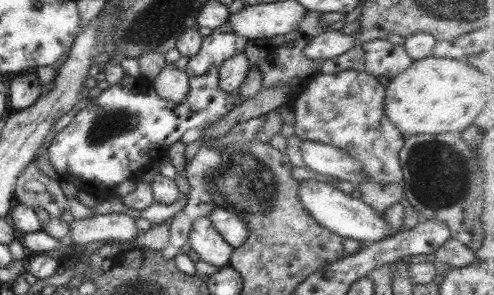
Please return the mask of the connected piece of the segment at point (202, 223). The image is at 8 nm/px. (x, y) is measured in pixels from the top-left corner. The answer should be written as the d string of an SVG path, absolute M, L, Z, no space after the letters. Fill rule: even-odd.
M208 215L192 221L188 242L192 251L199 255L199 259L219 268L229 262L233 250L233 247L213 228Z

